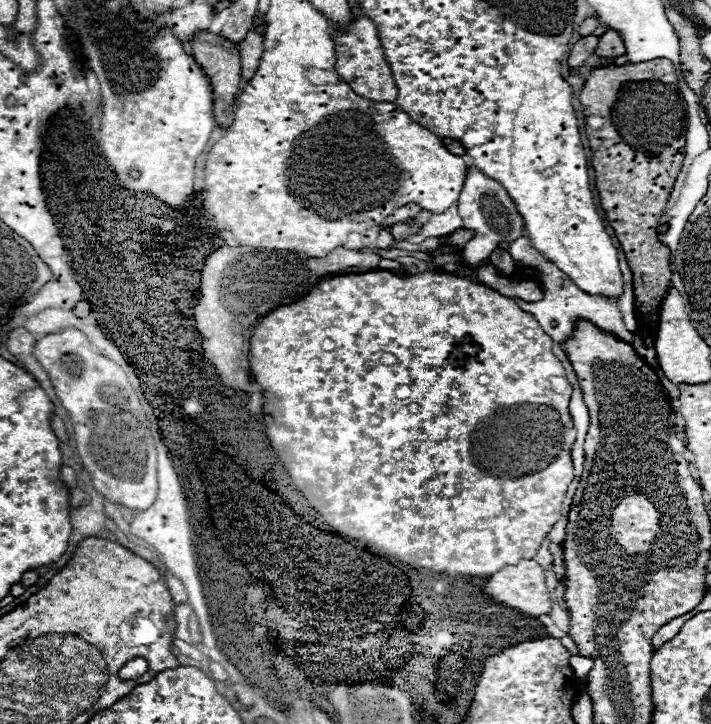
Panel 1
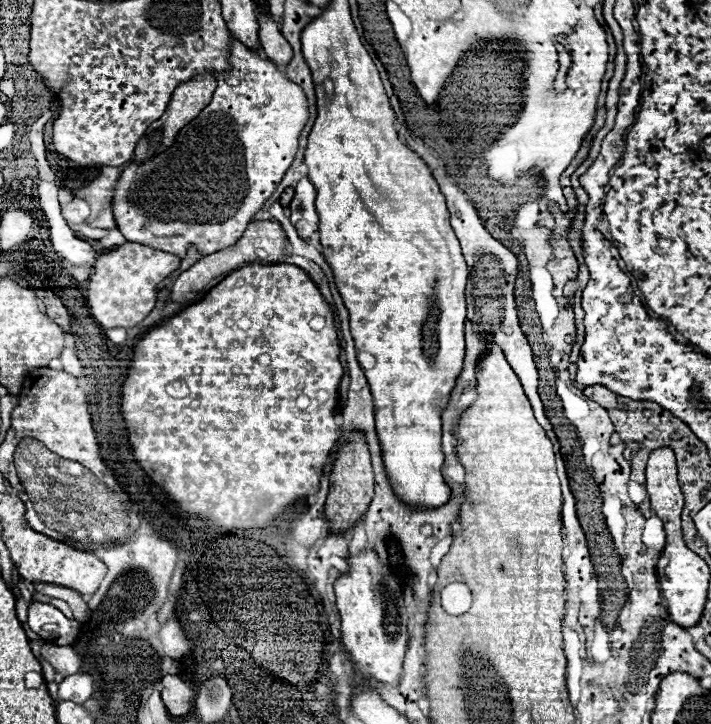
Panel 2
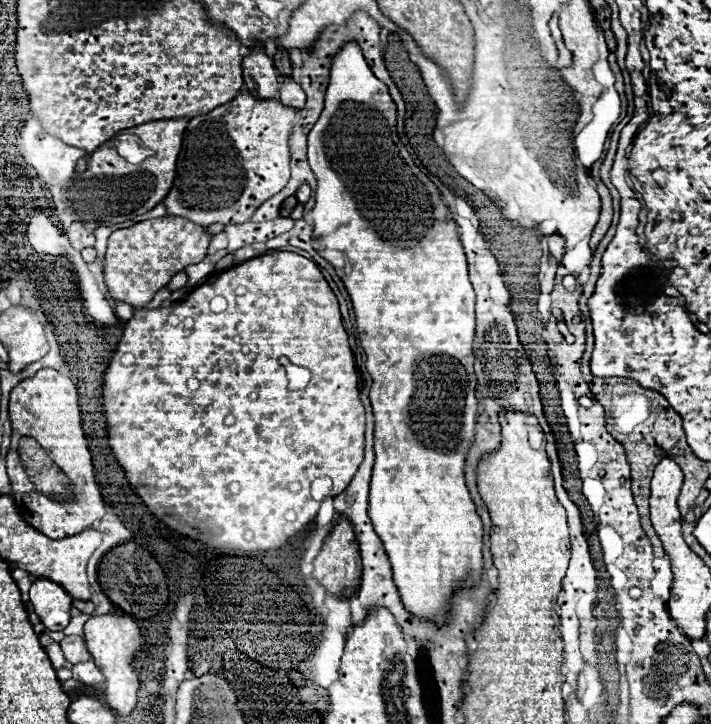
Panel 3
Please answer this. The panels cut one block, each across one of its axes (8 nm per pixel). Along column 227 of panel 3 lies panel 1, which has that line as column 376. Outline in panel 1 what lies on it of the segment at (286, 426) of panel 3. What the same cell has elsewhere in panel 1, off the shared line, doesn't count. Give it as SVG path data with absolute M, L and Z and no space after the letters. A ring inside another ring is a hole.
M374 270L326 278L312 288L312 294L296 304L276 308L260 320L250 338L250 374L262 386L266 434L276 442L276 454L288 470L292 484L338 534L356 538L380 554L450 576L468 574L482 578L504 566L514 566L520 558L534 558L538 546L560 518L562 500L574 480L570 450L576 440L576 430L568 412L572 386L566 380L560 360L552 354L552 338L512 298L466 278L440 272L403 276L390 270ZM324 340L330 340L332 348L324 348ZM540 406L550 406L552 410L530 410ZM404 498L408 500L406 504L402 504Z

